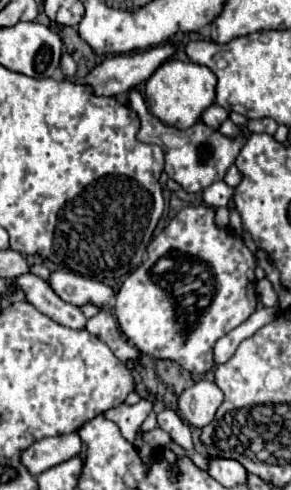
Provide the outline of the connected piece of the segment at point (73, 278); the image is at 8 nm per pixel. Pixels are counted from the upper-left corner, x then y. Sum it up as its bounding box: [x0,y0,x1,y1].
[48,269,114,307]

